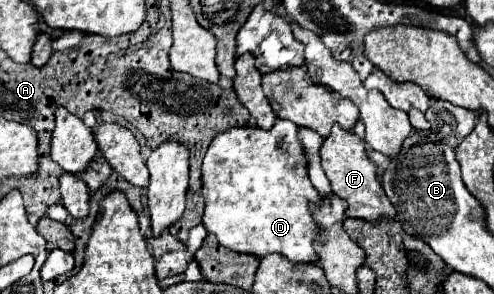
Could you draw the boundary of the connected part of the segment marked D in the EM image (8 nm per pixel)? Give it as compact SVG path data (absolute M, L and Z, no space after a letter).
M278 119L268 131L260 127L238 127L218 133L210 143L202 163L202 197L206 201L202 223L208 233L218 237L220 245L256 257L280 253L294 263L314 263L318 259L312 249L318 227L308 209L308 203L318 199L318 191L308 179L306 157L296 137L296 129L294 123Z

